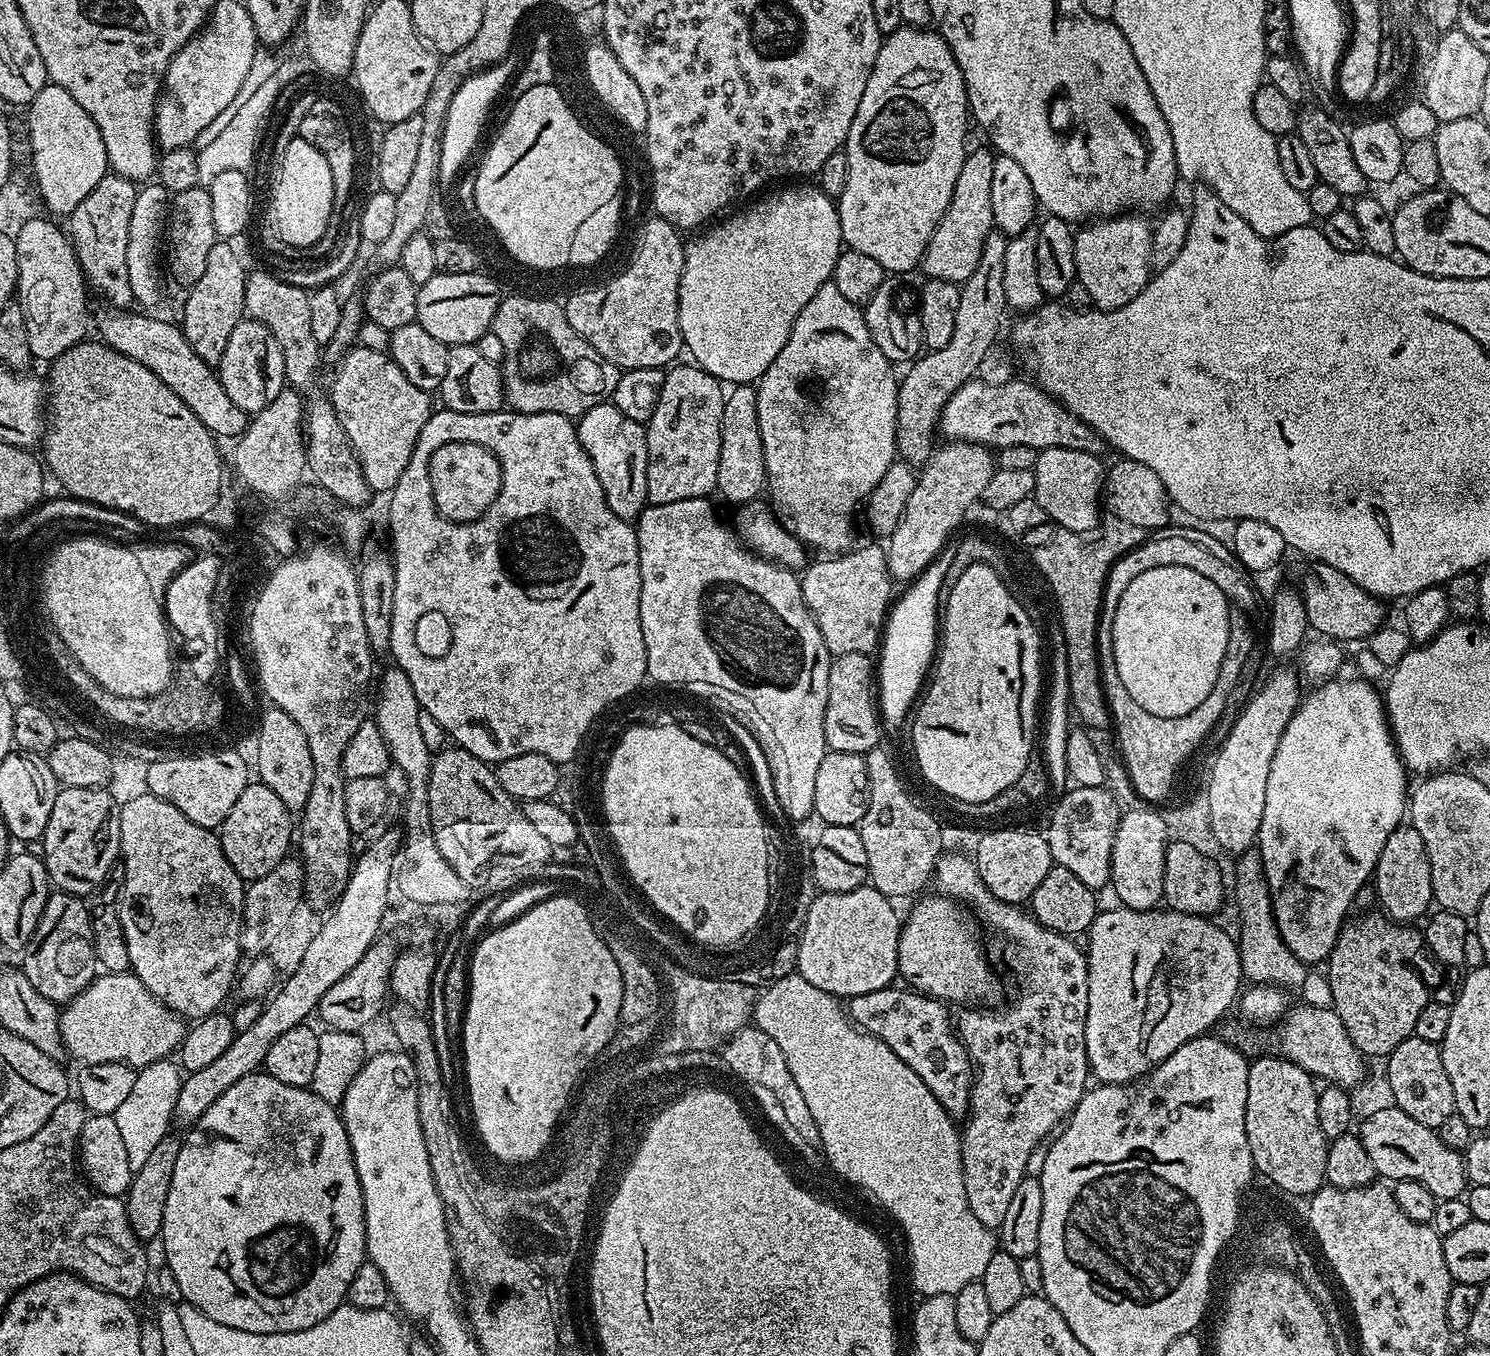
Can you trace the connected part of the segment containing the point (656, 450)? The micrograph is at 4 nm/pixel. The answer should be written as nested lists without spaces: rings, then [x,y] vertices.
[[[677,363],[665,371],[658,406],[654,406],[654,414],[646,425],[648,504],[682,502],[686,498],[708,496],[716,487],[726,388],[703,368],[687,363]]]

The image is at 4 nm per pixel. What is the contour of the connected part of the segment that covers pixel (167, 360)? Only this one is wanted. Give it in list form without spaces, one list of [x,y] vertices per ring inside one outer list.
[[[103,307],[94,312],[94,328],[100,331],[98,336],[103,343],[134,358],[134,362],[142,362],[146,370],[158,374],[158,378],[162,378],[162,382],[166,382],[166,386],[170,386],[170,390],[174,390],[174,394],[178,394],[178,398],[182,398],[182,402],[194,410],[198,422],[202,422],[202,426],[206,426],[206,430],[210,430],[213,436],[239,437],[248,426],[249,413],[230,402],[230,394],[226,394],[217,369],[194,354],[179,323],[155,320],[152,314],[141,314],[139,311],[136,313],[133,310]]]

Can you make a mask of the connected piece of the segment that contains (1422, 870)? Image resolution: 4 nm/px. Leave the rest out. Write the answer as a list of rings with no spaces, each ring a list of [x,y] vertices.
[[[1401,823],[1399,828],[1392,831],[1390,838],[1386,838],[1386,846],[1382,846],[1382,854],[1376,863],[1375,884],[1376,896],[1384,907],[1381,908],[1383,915],[1389,920],[1416,922],[1420,915],[1423,917],[1429,911],[1428,904],[1433,903],[1430,858],[1426,858],[1426,846],[1411,823]]]

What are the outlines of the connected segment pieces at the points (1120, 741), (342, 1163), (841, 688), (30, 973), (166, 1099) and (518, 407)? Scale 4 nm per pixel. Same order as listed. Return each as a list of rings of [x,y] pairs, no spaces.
[[[1142,541],[1136,548],[1132,548],[1124,556],[1119,556],[1108,571],[1104,579],[1104,601],[1100,607],[1100,621],[1096,645],[1098,658],[1104,656],[1100,663],[1100,676],[1104,680],[1104,697],[1108,700],[1108,710],[1111,723],[1114,725],[1114,740],[1118,745],[1118,755],[1121,760],[1182,760],[1185,764],[1193,759],[1188,748],[1192,748],[1192,736],[1181,736],[1183,721],[1180,724],[1168,724],[1168,718],[1158,718],[1158,714],[1150,714],[1122,686],[1122,678],[1118,678],[1118,666],[1112,668],[1112,661],[1108,660],[1108,652],[1114,653],[1114,610],[1118,610],[1118,598],[1122,598],[1122,590],[1138,578],[1138,574],[1146,574],[1146,570],[1154,570],[1156,566],[1156,544]]]
[[[261,1071],[259,1076],[261,1080],[249,1078],[234,1082],[234,1086],[226,1090],[206,1114],[202,1114],[198,1127],[187,1133],[188,1140],[180,1140],[178,1163],[174,1166],[174,1178],[170,1178],[170,1194],[166,1194],[160,1236],[166,1246],[166,1266],[174,1270],[184,1300],[202,1310],[202,1314],[214,1318],[214,1322],[222,1322],[222,1326],[234,1326],[234,1330],[250,1330],[254,1334],[297,1332],[318,1326],[318,1322],[345,1303],[350,1282],[354,1282],[354,1273],[364,1264],[366,1230],[362,1186],[358,1182],[350,1138],[337,1105],[318,1098],[318,1094],[308,1088],[286,1086],[286,1082],[272,1079],[268,1072]]]
[[[842,654],[833,659],[830,666],[824,729],[826,742],[833,752],[867,754],[880,743],[882,735],[878,692],[874,687],[874,660],[871,655]]]
[[[59,890],[53,891],[42,910],[42,918],[38,922],[27,948],[22,952],[22,956],[24,956],[22,970],[26,974],[26,978],[30,978],[34,990],[38,990],[38,994],[42,994],[42,998],[46,998],[57,1006],[63,1006],[78,994],[82,994],[82,990],[86,990],[86,986],[90,986],[90,982],[95,980],[98,975],[96,951],[92,941],[93,913],[88,912],[88,908],[84,904],[87,903],[79,896],[71,896],[69,892]]]
[[[171,1059],[150,1062],[137,1071],[134,1087],[114,1113],[118,1130],[122,1133],[122,1142],[126,1146],[126,1155],[130,1157],[130,1166],[134,1170],[141,1168],[146,1158],[150,1158],[154,1146],[169,1135],[168,1128],[173,1127],[174,1102],[178,1102],[181,1079],[181,1069]]]
[[[509,300],[504,307],[498,306],[490,331],[498,334],[498,339],[502,342],[504,399],[511,411],[553,412],[578,418],[586,410],[605,403],[611,397],[614,386],[618,386],[621,369],[602,358],[602,354],[598,354],[598,350],[594,350],[590,342],[577,340],[552,304],[536,303],[532,300]]]

